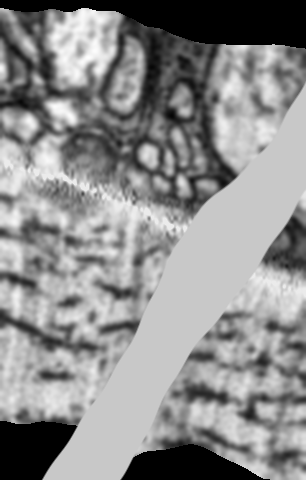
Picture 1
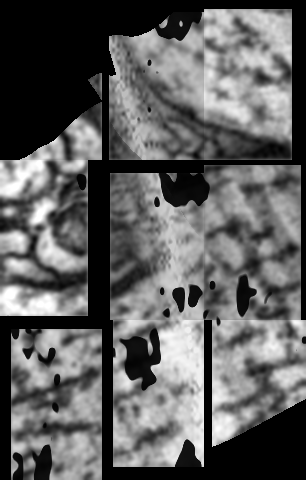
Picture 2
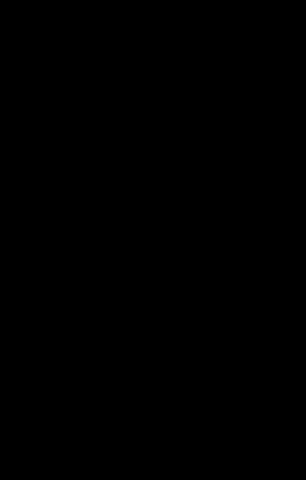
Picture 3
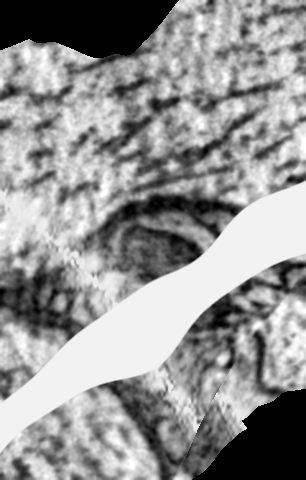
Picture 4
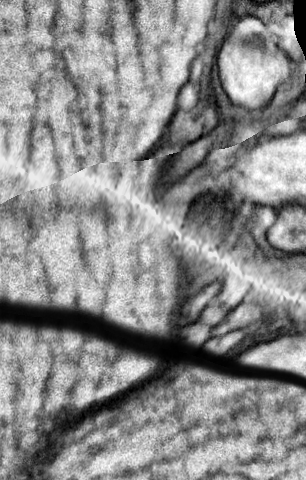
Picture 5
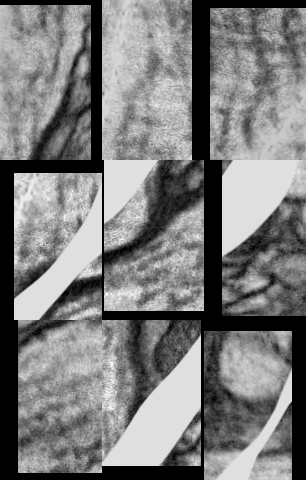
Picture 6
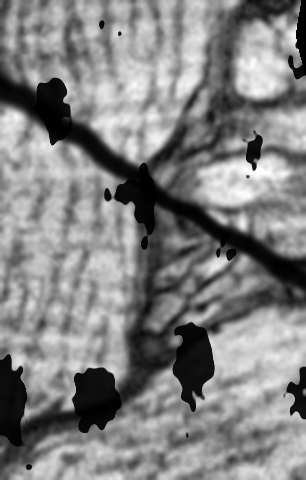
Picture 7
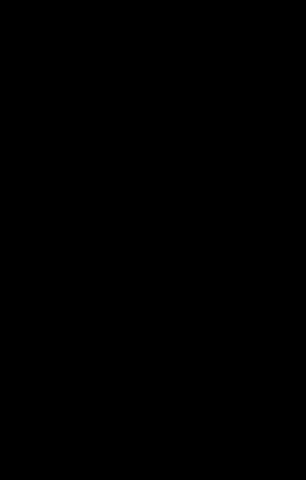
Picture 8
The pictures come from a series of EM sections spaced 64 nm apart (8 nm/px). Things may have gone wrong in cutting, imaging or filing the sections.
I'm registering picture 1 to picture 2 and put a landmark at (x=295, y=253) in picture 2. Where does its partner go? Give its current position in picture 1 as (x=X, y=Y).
(x=288, y=376)

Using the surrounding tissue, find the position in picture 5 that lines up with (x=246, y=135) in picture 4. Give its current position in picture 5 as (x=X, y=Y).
(x=93, y=107)

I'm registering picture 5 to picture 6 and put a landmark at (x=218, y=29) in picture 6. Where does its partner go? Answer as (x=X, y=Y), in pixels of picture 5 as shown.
(x=0, y=36)

